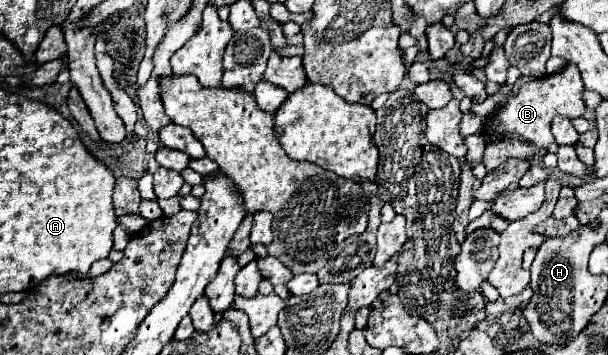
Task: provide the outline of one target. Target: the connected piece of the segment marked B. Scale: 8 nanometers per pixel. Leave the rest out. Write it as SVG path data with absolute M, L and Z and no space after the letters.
M567 64L561 72L535 78L521 86L517 94L511 94L507 104L503 104L491 118L487 118L485 132L497 134L503 138L521 138L529 144L535 144L537 148L547 148L555 142L551 134L551 120L555 116L567 116L567 118L579 118L585 112L585 100L583 100L583 80L581 72L575 64Z

